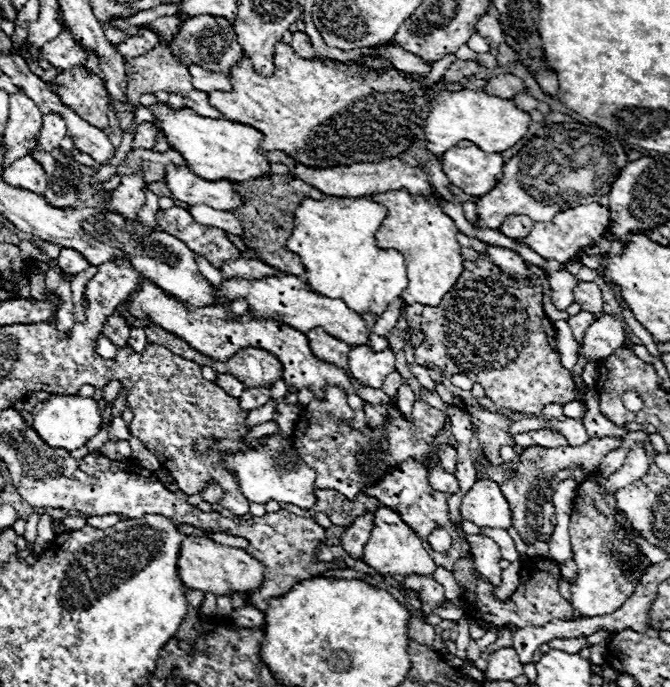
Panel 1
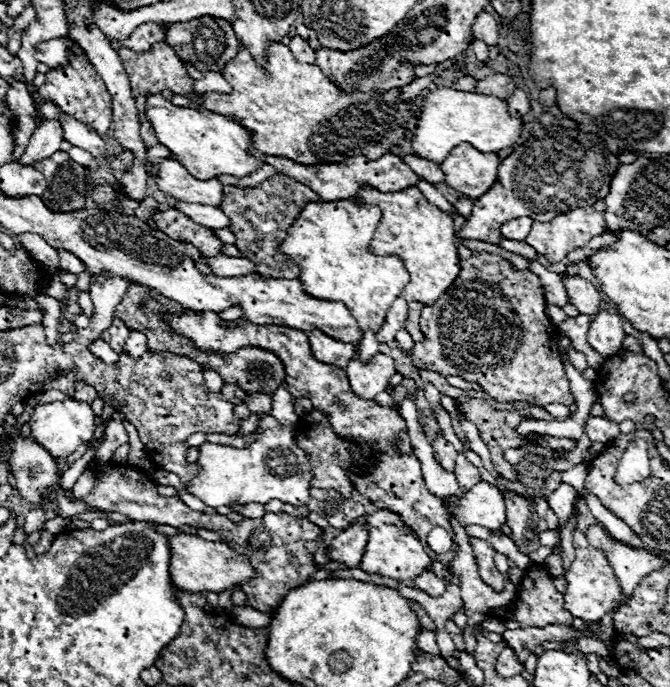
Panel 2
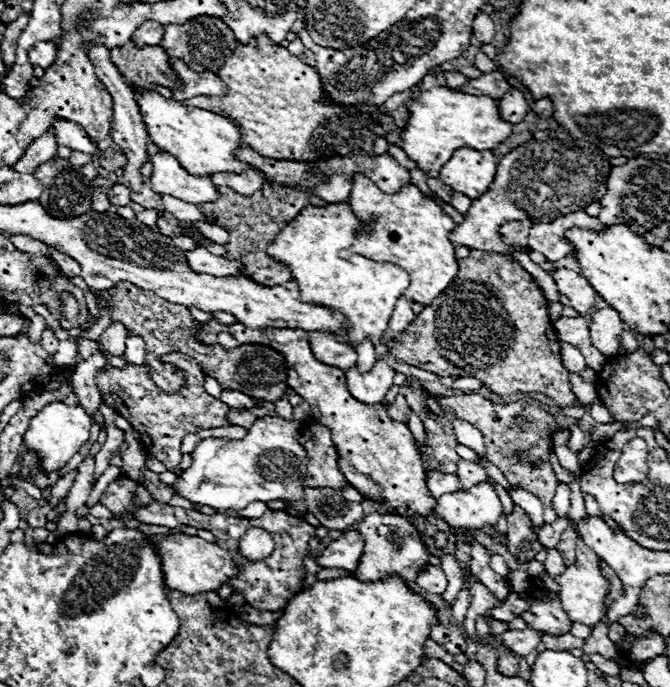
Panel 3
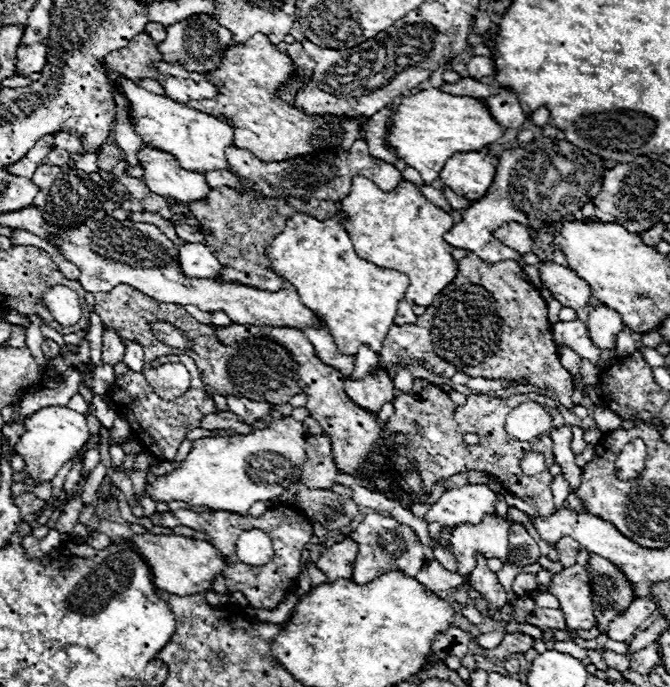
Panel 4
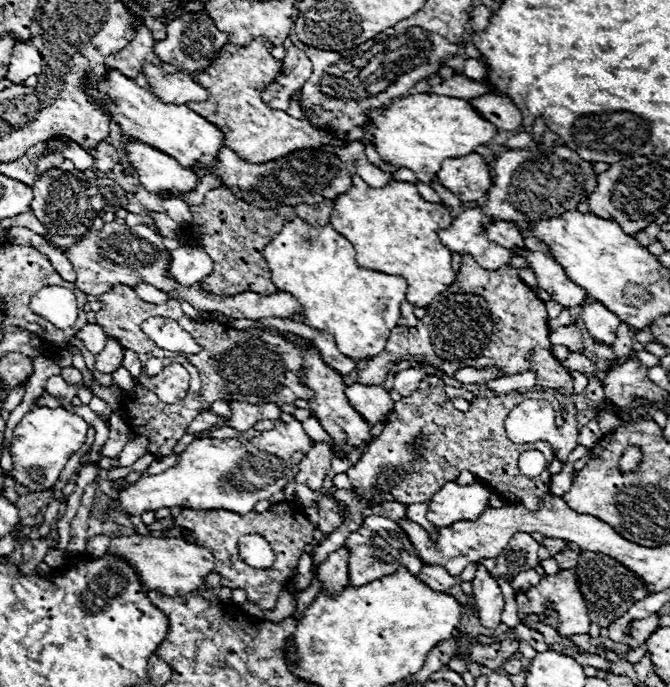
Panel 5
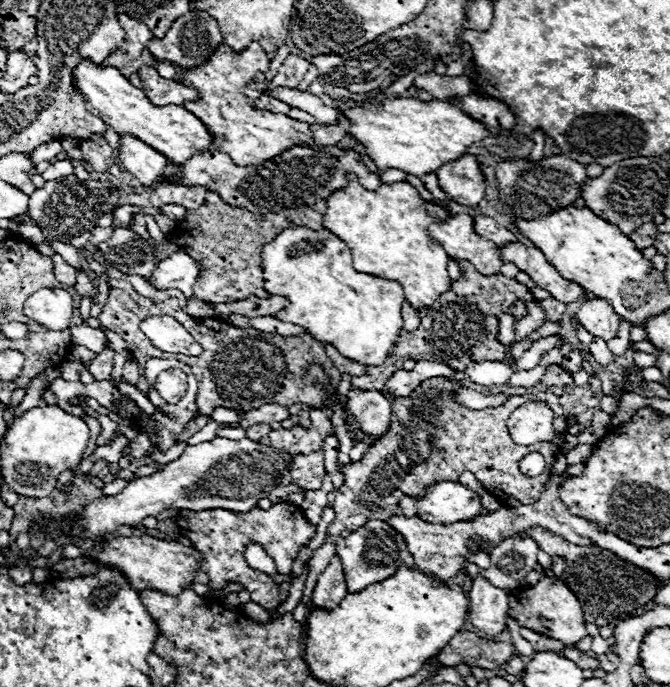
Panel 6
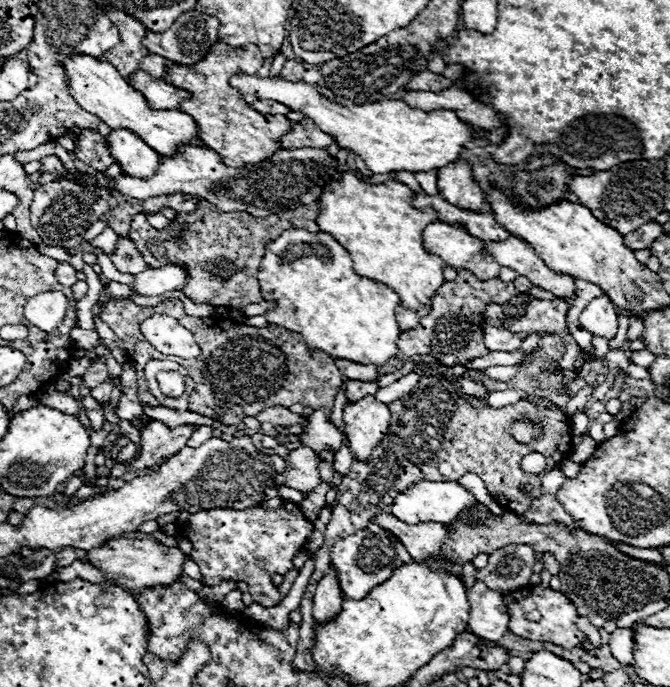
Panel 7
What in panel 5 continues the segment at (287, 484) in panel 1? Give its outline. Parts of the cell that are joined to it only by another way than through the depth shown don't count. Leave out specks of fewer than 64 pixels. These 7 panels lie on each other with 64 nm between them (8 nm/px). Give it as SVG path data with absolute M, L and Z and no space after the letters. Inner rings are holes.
M276 420L272 430L262 432L258 438L202 438L186 446L180 462L162 474L144 476L134 482L128 490L120 492L118 510L132 514L142 514L144 510L158 510L162 506L182 506L192 510L228 510L236 514L252 512L258 500L268 500L280 492L288 480L298 474L298 462L310 448L312 440L306 436L302 422ZM270 454L286 460L288 464L272 468Z

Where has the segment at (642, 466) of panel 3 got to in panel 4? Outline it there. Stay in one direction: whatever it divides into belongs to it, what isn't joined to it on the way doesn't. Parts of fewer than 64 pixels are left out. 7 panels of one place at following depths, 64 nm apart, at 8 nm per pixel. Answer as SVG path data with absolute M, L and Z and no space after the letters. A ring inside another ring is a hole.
M640 438L626 444L616 460L616 476L622 480L638 478L644 470L646 455L646 446Z

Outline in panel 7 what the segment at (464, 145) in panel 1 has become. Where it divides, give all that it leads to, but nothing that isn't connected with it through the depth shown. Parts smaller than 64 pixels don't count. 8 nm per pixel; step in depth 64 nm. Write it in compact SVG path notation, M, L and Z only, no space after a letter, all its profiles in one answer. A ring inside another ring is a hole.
M456 160L438 170L438 190L450 204L474 212L480 210L484 200L484 192L474 180L472 168L466 160Z

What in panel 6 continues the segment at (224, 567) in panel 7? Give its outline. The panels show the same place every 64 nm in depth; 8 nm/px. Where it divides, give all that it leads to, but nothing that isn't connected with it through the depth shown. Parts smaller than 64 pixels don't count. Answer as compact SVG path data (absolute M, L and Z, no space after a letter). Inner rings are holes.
M282 502L274 504L270 510L260 510L254 508L246 514L230 512L230 510L179 510L176 515L177 525L183 529L196 533L196 537L188 537L193 548L200 552L201 556L206 556L206 562L202 564L202 572L210 576L210 588L224 588L232 582L242 584L250 592L250 600L260 604L262 608L270 610L278 606L278 584L260 570L252 570L246 564L244 558L244 544L246 542L260 542L266 546L266 552L274 558L276 562L276 572L278 574L290 574L290 568L298 556L298 552L308 544L308 540L316 534L314 524L306 520L302 510L294 504Z

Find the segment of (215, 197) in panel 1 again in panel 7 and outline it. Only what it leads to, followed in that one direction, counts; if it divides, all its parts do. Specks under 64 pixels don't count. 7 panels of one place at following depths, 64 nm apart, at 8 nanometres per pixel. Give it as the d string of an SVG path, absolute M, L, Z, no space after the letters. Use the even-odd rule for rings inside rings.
M112 130L108 148L116 164L120 164L126 174L134 174L134 178L150 178L150 174L158 170L160 154L130 130Z

